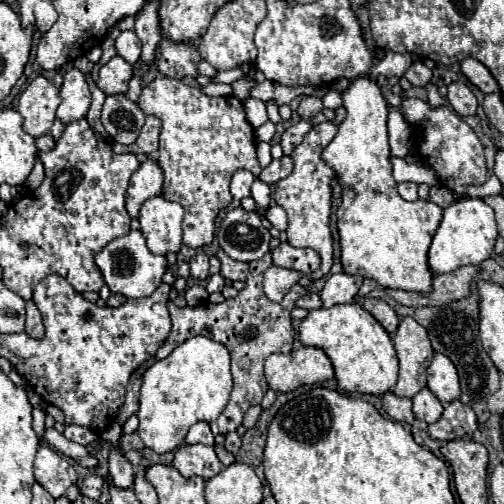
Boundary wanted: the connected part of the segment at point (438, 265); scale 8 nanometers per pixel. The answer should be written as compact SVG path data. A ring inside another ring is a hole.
M462 198L454 204L450 204L444 210L442 222L432 238L430 250L428 250L428 268L434 276L454 272L460 266L468 264L480 264L486 258L494 254L494 242L496 242L498 230L494 220L494 210L484 204L480 198Z

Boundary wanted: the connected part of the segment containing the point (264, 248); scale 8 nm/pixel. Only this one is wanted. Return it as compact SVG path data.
M232 208L218 226L218 242L230 258L252 262L270 250L270 232L262 226L256 212Z

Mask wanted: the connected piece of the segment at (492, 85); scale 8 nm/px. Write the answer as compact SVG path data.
M466 58L466 60L462 62L462 72L464 72L464 76L466 76L474 86L478 86L484 94L490 94L490 92L498 92L498 90L500 90L496 78L494 78L494 76L490 74L490 70L488 70L482 62L478 62L476 58Z

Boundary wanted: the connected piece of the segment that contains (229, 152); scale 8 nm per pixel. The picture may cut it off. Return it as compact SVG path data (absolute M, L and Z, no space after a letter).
M168 76L154 78L142 88L140 108L162 120L158 166L164 172L162 196L174 200L184 208L184 244L190 248L208 246L216 232L216 218L220 210L228 208L230 180L238 170L260 174L256 158L256 132L246 120L242 100L236 96L212 98L202 90L190 88Z

